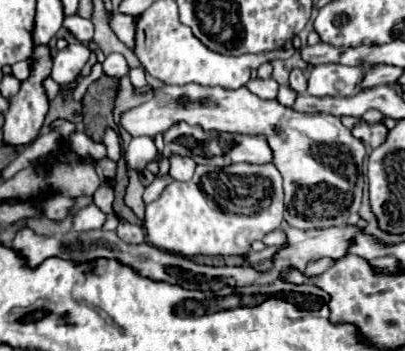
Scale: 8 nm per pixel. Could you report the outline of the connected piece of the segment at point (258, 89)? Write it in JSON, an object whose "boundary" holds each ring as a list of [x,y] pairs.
{"boundary":[[[250,79],[248,89],[252,89],[252,93],[256,93],[260,99],[276,99],[278,93],[278,83],[274,79]]]}

